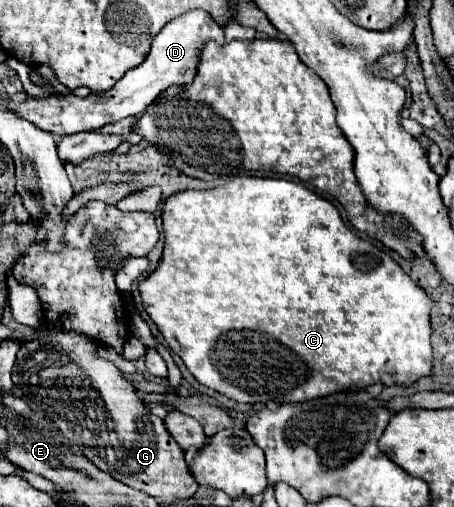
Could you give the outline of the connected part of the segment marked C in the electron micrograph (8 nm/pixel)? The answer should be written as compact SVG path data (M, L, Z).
M241 176L223 186L211 190L181 190L171 194L163 202L161 210L163 232L165 232L165 248L161 254L161 262L145 280L139 284L139 294L145 306L145 312L159 328L161 336L169 344L169 348L185 362L187 370L207 388L225 394L235 402L247 404L285 404L285 402L305 402L313 398L321 398L325 394L337 390L357 390L367 388L375 382L385 386L411 386L415 380L429 376L433 366L433 350L431 350L431 322L429 310L433 308L433 300L419 288L411 278L399 268L399 264L379 250L375 244L355 236L341 220L337 208L307 188L301 182L291 182L283 178L255 178Z

